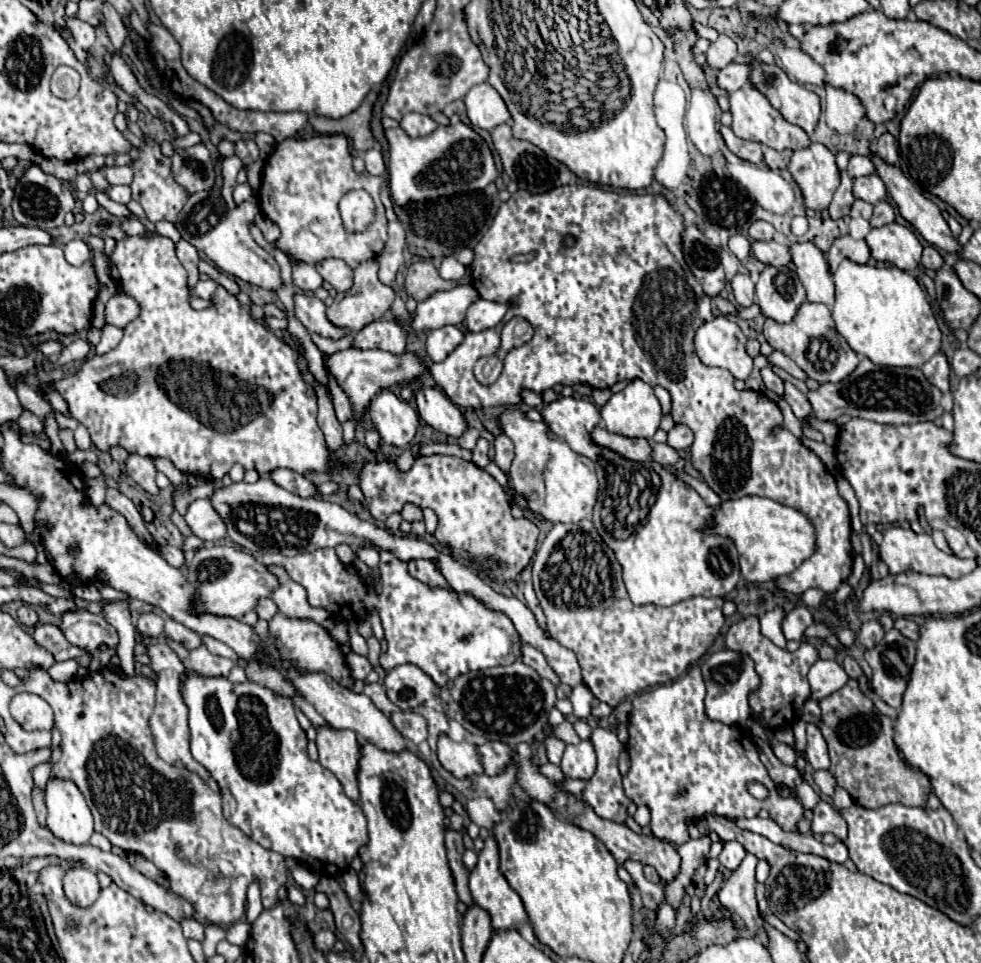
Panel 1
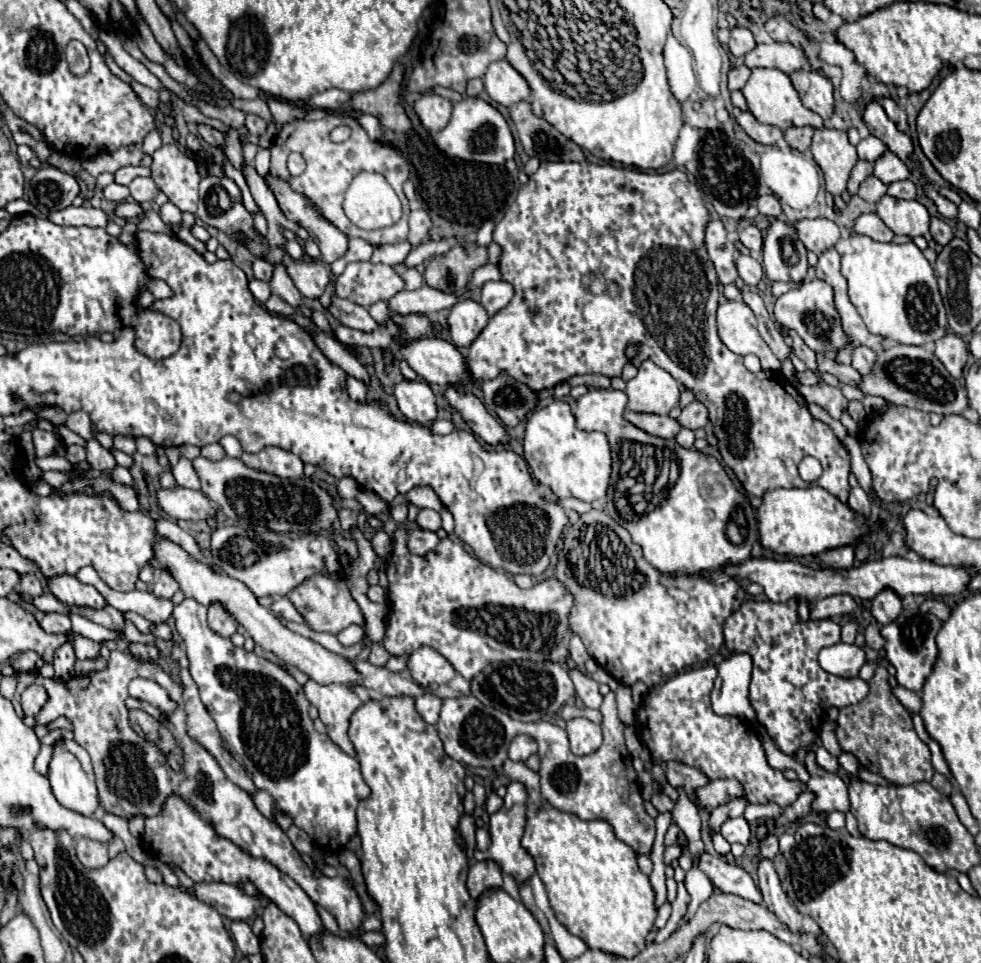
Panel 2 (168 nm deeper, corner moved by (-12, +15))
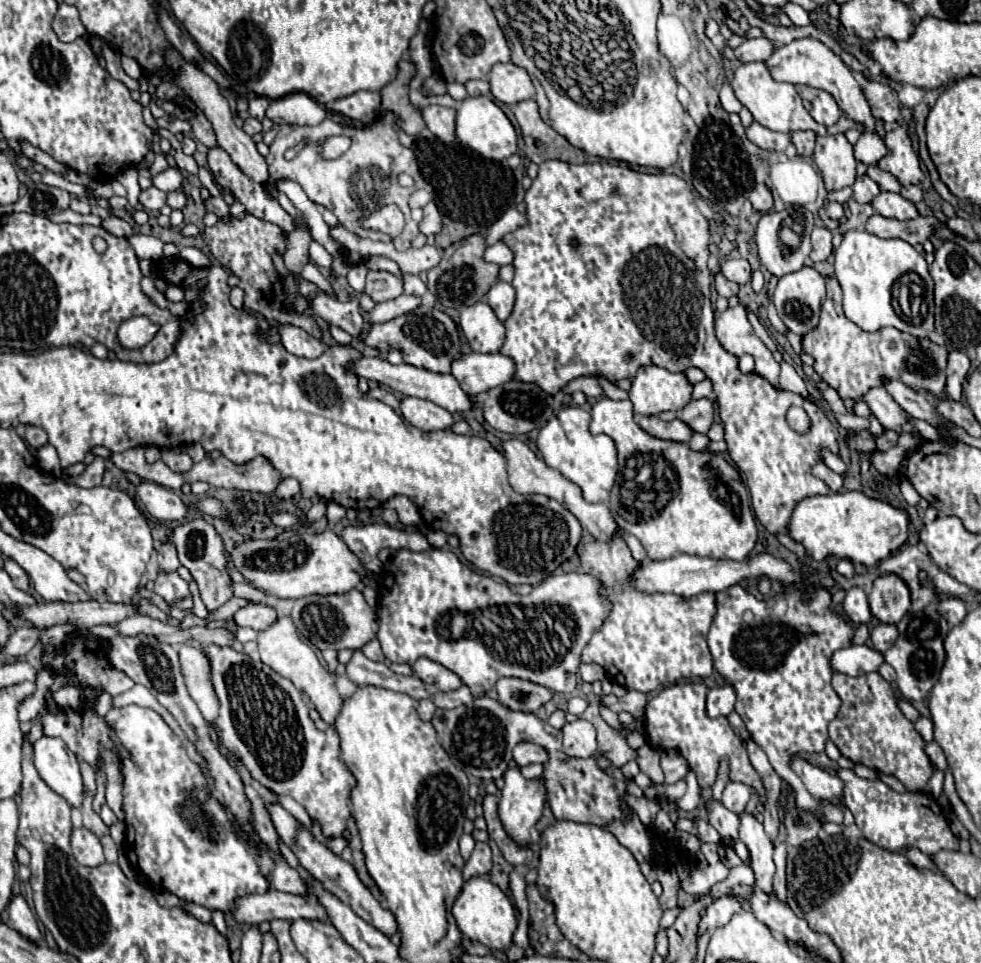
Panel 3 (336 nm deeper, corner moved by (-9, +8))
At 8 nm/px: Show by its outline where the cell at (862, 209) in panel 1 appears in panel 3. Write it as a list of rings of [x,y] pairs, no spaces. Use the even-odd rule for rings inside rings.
[[[863,175],[861,179],[855,181],[853,191],[855,191],[853,199],[855,199],[857,203],[871,203],[871,201],[881,193],[879,185],[877,185],[875,181],[871,181],[867,175]]]

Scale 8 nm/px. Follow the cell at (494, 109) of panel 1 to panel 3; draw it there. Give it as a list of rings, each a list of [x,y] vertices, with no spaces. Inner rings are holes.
[[[497,63],[489,71],[489,83],[493,97],[505,105],[521,103],[535,97],[535,87],[527,71],[513,63]]]

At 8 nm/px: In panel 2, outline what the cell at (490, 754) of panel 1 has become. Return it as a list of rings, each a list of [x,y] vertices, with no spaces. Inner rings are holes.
[[[520,734],[520,736],[516,736],[516,738],[510,742],[508,756],[510,756],[510,760],[514,760],[514,762],[524,762],[524,760],[528,760],[528,756],[536,754],[536,750],[538,750],[536,740],[532,740],[532,738],[526,736],[526,734]]]

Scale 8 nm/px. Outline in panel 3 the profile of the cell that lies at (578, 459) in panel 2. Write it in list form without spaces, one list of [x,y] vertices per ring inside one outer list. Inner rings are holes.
[[[581,407],[561,409],[537,435],[537,449],[547,467],[557,469],[563,477],[581,487],[587,503],[607,503],[617,475],[617,449],[607,435],[589,433],[589,411]]]

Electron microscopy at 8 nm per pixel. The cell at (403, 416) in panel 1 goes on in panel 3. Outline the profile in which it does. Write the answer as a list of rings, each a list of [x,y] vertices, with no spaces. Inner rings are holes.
[[[403,397],[401,413],[413,427],[423,429],[423,431],[439,431],[439,429],[447,429],[453,425],[451,413],[429,399]]]

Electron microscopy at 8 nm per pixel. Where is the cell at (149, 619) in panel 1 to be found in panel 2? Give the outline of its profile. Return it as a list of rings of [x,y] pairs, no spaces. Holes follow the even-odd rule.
[[[160,570],[158,578],[156,578],[154,586],[152,586],[152,592],[156,596],[162,596],[162,598],[172,598],[176,590],[178,590],[178,582],[174,580],[174,576],[168,570]]]

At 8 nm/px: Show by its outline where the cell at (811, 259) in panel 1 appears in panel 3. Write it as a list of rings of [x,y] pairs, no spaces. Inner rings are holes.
[[[825,277],[825,281],[827,281],[827,299],[825,299],[823,309],[821,309],[821,323],[819,323],[817,331],[811,331],[809,335],[803,337],[803,351],[809,353],[811,357],[815,357],[813,367],[817,371],[817,375],[827,385],[837,389],[841,399],[847,399],[847,397],[861,399],[861,395],[867,389],[881,385],[883,377],[901,379],[903,383],[907,383],[915,391],[937,391],[937,395],[945,395],[941,371],[939,371],[937,383],[925,381],[923,375],[909,371],[909,367],[907,367],[909,365],[907,359],[911,355],[909,343],[917,343],[911,335],[901,335],[899,331],[893,331],[893,329],[881,329],[873,335],[861,331],[855,323],[851,323],[843,315],[841,287],[839,287],[837,279]]]

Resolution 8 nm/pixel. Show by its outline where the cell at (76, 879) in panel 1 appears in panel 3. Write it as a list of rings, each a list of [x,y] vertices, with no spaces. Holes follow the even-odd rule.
[[[73,829],[71,847],[73,847],[73,855],[75,855],[77,863],[81,863],[85,867],[99,867],[101,863],[105,863],[103,847],[101,847],[99,839],[87,829]]]

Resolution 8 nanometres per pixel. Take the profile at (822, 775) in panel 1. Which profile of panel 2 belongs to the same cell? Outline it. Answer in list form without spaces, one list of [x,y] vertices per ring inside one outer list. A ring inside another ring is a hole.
[[[844,752],[844,754],[840,756],[840,766],[842,766],[848,774],[856,776],[856,774],[858,774],[858,768],[860,768],[860,762],[856,760],[856,756],[852,756],[852,754]]]

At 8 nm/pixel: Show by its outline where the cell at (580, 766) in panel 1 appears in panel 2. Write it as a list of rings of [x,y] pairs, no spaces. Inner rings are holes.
[[[572,718],[566,722],[566,732],[570,740],[570,750],[576,756],[586,756],[596,752],[602,744],[602,728],[588,718]]]

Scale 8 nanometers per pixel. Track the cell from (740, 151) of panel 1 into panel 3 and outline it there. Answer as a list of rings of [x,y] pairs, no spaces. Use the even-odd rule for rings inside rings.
[[[753,121],[747,127],[747,139],[767,151],[785,151],[791,143],[787,133],[779,133],[779,131],[771,131],[767,127],[761,127],[757,121]]]

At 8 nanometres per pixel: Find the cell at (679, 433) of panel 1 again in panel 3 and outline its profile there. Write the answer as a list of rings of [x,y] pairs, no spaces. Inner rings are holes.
[[[697,399],[681,409],[679,419],[695,433],[707,433],[713,425],[713,401]]]

